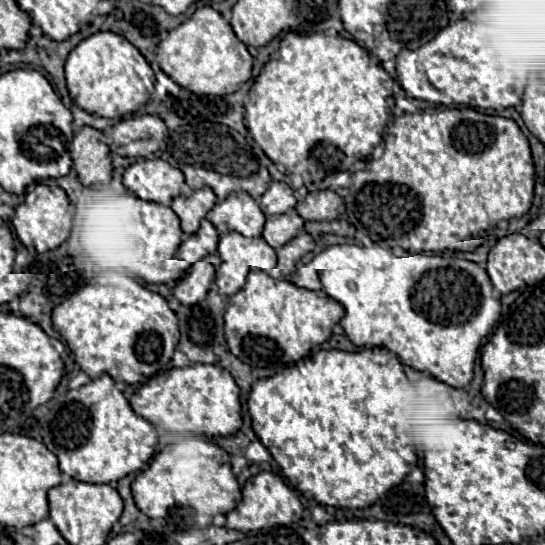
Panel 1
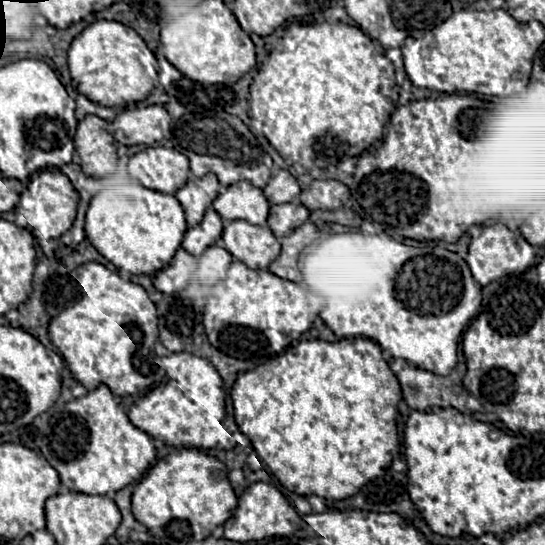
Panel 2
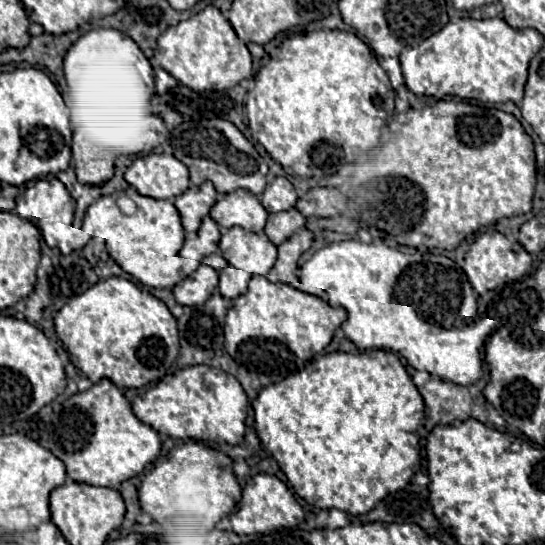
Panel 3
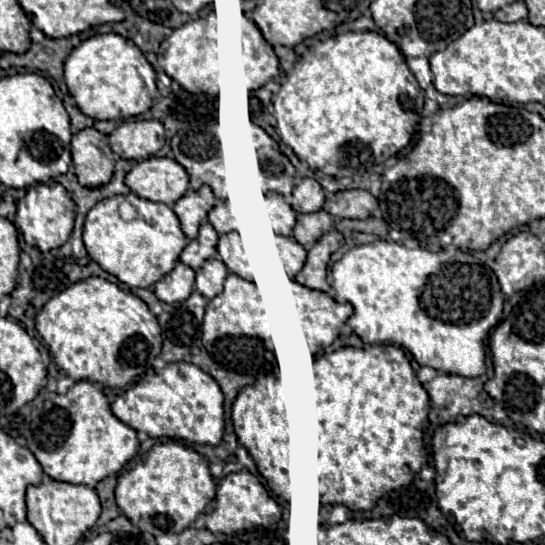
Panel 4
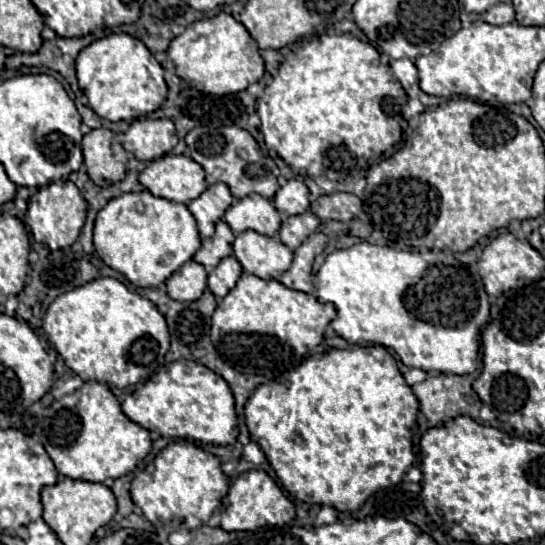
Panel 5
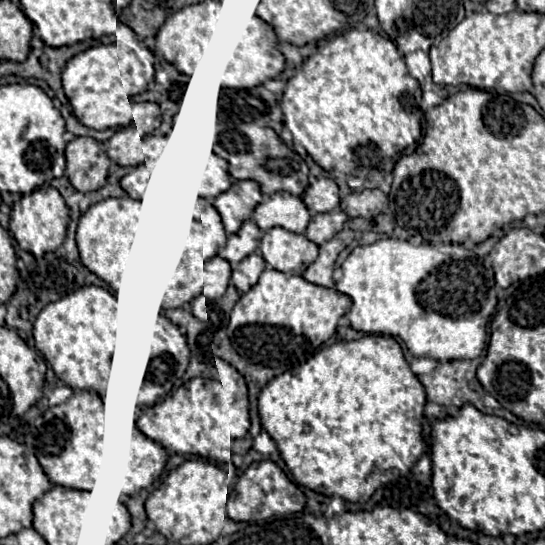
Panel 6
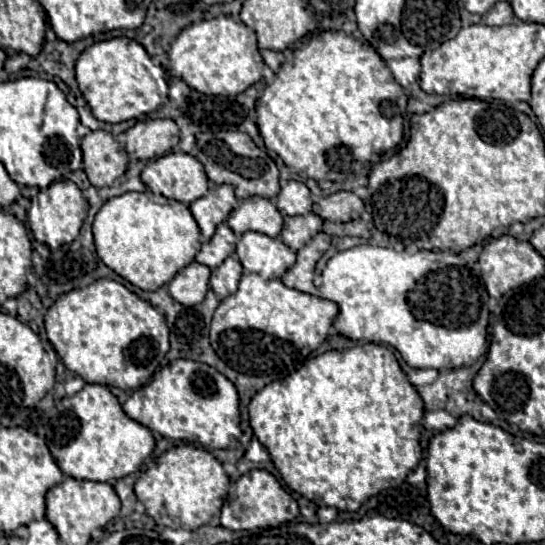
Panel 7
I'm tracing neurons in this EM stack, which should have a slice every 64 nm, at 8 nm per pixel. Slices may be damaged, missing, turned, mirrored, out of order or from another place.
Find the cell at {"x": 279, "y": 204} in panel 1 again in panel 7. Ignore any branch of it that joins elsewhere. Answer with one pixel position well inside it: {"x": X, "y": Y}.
{"x": 295, "y": 199}

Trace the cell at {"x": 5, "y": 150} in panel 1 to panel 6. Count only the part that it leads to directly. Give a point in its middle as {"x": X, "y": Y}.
{"x": 12, "y": 132}

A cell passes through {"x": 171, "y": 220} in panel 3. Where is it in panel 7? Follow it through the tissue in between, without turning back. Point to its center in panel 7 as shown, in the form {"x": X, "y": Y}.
{"x": 148, "y": 239}

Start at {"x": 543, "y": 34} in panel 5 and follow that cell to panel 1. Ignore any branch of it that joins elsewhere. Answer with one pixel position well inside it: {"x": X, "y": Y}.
{"x": 481, "y": 64}

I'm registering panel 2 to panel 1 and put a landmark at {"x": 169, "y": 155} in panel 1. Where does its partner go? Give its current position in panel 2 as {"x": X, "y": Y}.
{"x": 173, "y": 143}

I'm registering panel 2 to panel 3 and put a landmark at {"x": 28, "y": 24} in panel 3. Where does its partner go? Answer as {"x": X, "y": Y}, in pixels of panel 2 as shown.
{"x": 32, "y": 16}

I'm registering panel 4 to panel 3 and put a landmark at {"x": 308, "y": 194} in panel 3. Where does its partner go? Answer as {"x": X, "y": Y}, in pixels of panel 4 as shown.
{"x": 336, "y": 195}

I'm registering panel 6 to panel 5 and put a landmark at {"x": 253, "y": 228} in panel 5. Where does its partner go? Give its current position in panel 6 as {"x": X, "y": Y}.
{"x": 280, "y": 225}

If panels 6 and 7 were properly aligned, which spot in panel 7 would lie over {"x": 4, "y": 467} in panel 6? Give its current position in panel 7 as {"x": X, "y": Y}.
{"x": 15, "y": 458}

